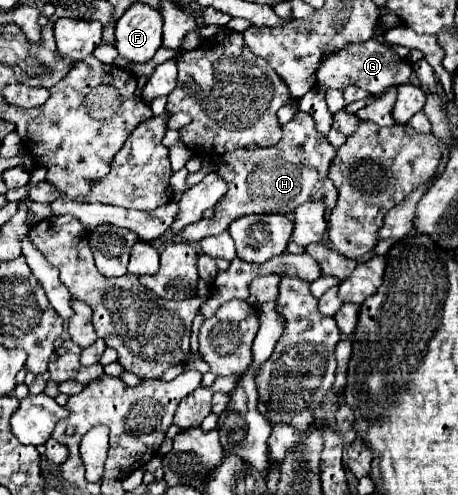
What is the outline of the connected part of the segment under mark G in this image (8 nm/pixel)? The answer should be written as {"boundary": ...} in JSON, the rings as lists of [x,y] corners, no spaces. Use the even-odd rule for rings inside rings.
{"boundary":[[[369,39],[367,43],[351,43],[337,53],[325,55],[315,77],[317,77],[319,87],[323,89],[343,89],[347,85],[357,85],[365,89],[369,95],[377,95],[377,93],[383,93],[391,85],[407,83],[411,73],[413,69],[405,59],[401,59],[389,47],[383,47],[375,39]]]}

